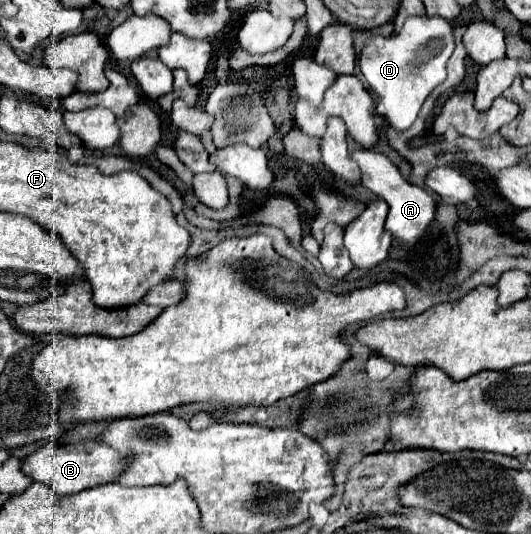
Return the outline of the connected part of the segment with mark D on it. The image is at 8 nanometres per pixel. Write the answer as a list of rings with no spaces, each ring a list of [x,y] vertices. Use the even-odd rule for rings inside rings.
[[[410,17],[400,33],[390,37],[374,35],[360,53],[360,71],[376,95],[376,113],[398,131],[406,131],[418,117],[424,99],[446,79],[446,61],[454,51],[450,21],[442,17]]]

